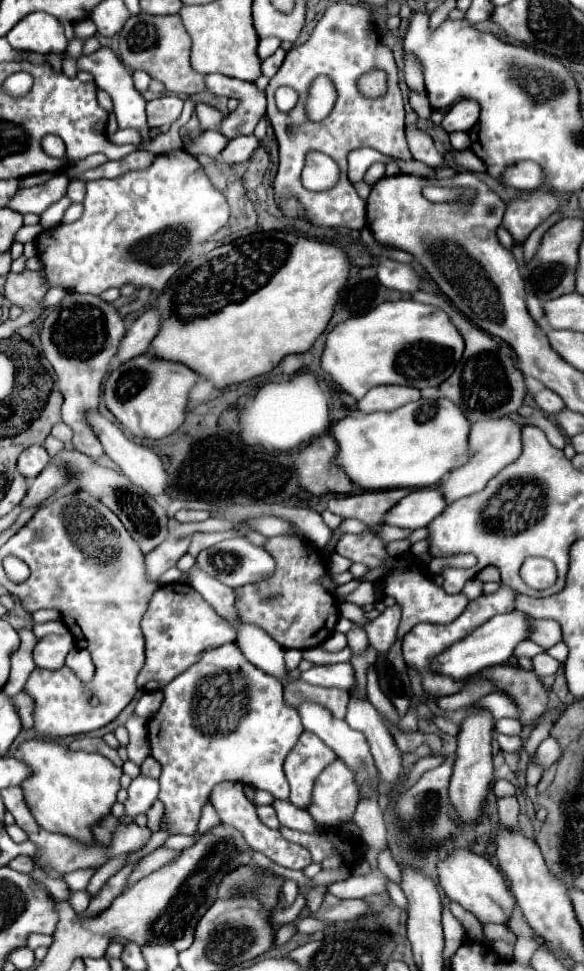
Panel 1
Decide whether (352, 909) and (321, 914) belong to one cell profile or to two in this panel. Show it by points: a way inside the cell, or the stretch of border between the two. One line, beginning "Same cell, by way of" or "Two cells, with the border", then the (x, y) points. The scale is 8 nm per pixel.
Same cell, by way of (337, 912)

